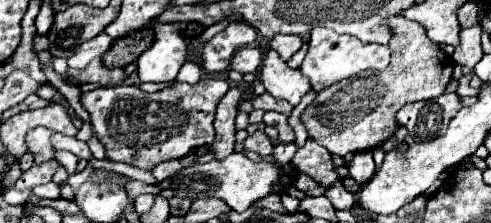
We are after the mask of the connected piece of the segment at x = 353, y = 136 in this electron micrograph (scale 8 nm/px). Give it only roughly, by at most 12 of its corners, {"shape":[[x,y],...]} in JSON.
{"shape":[[387,17],[393,57],[301,113],[329,153],[387,141],[397,111],[439,97],[453,61],[425,27]]}

